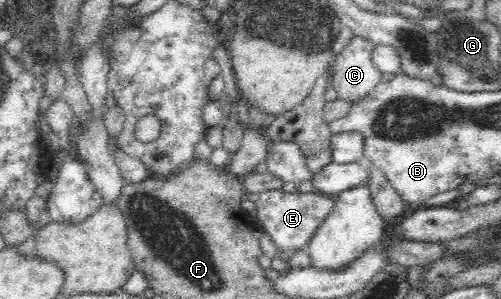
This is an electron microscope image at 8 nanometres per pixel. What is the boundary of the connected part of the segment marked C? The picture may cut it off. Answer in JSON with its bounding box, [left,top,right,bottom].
[330,35,382,102]

